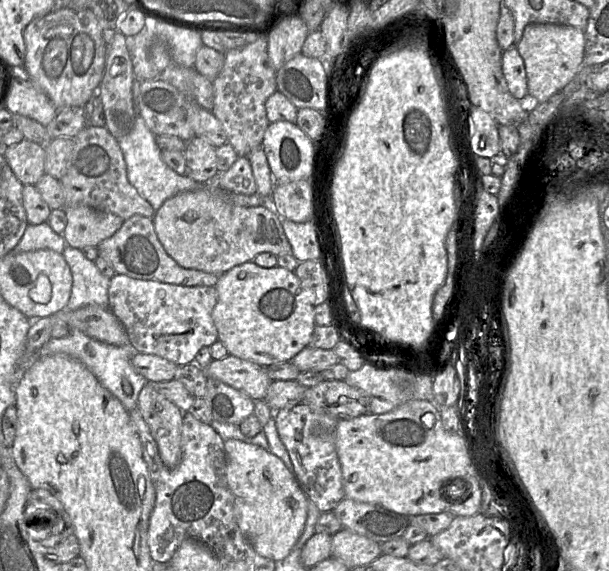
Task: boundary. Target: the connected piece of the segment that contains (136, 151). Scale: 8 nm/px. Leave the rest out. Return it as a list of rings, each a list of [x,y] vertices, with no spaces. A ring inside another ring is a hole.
[[[136,79],[134,80],[134,83],[133,83],[133,86],[132,86],[132,98],[133,98],[133,105],[134,105],[134,112],[135,112],[135,123],[134,123],[134,127],[132,129],[132,131],[127,134],[126,136],[122,137],[121,139],[117,139],[118,141],[118,144],[122,150],[122,153],[123,153],[123,156],[124,156],[124,160],[125,160],[125,163],[126,163],[126,167],[127,167],[127,177],[128,177],[128,180],[130,182],[130,184],[137,190],[138,194],[143,197],[145,200],[147,200],[150,205],[152,206],[152,208],[156,211],[158,210],[162,204],[169,198],[179,194],[179,193],[182,193],[182,192],[187,192],[187,191],[195,191],[195,190],[198,190],[198,189],[201,189],[203,187],[209,187],[209,186],[204,186],[205,183],[198,183],[196,181],[194,181],[193,179],[191,179],[188,175],[184,174],[184,175],[179,175],[177,174],[175,171],[173,171],[170,167],[168,167],[166,165],[166,163],[163,161],[162,157],[161,157],[161,152],[162,150],[157,146],[156,144],[156,141],[155,141],[155,137],[156,135],[148,128],[144,118],[141,116],[140,114],[140,109],[139,109],[139,105],[138,105],[138,96],[139,96],[139,93],[140,93],[140,83],[142,81],[137,81]]]

